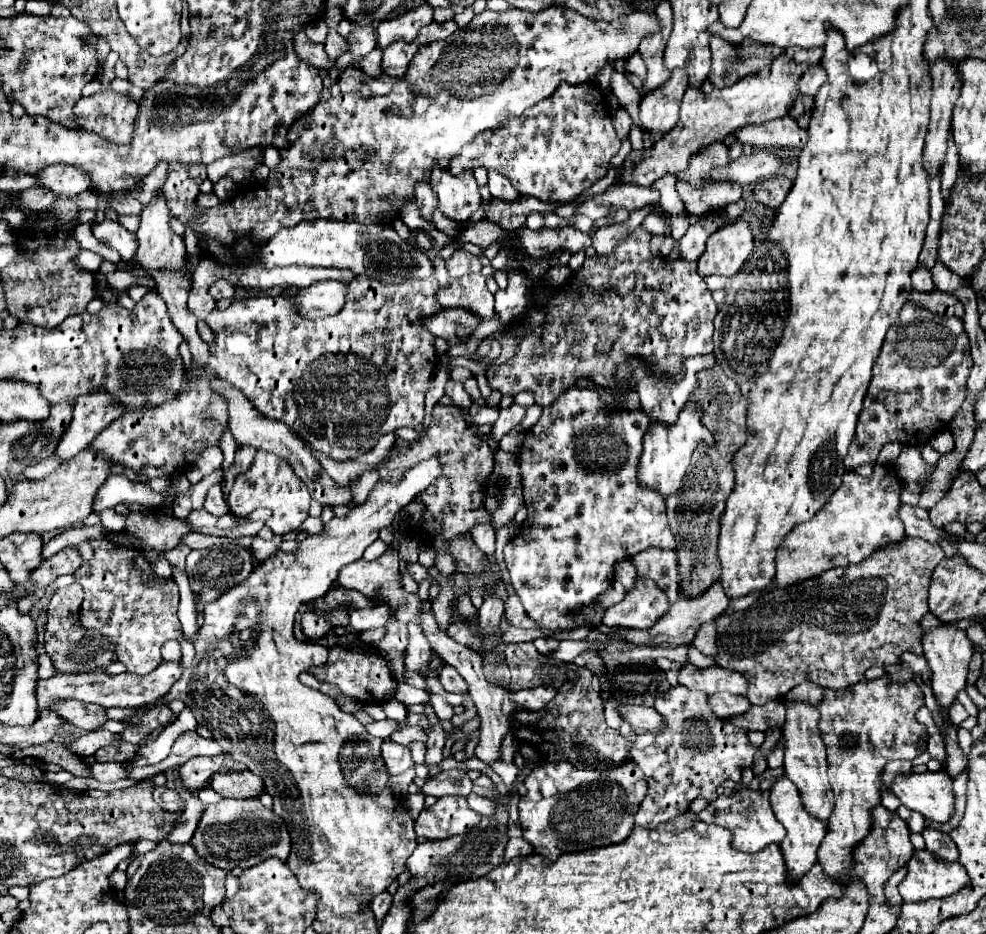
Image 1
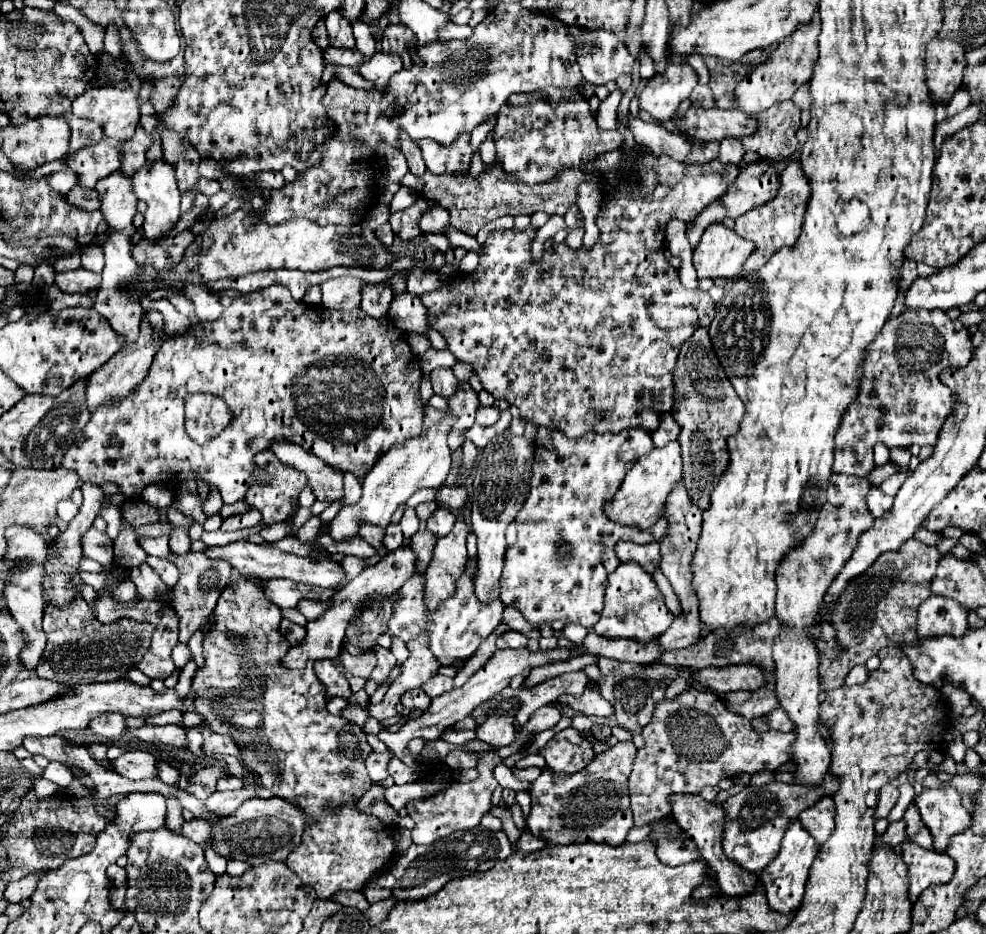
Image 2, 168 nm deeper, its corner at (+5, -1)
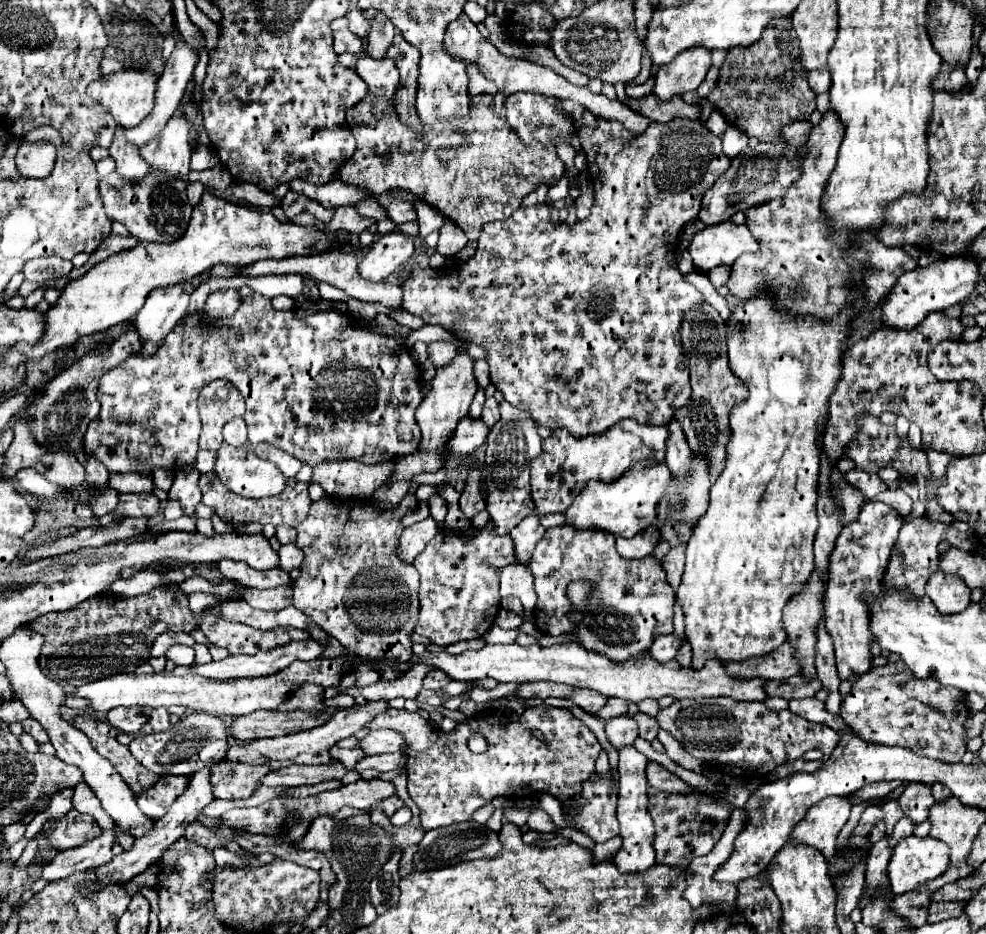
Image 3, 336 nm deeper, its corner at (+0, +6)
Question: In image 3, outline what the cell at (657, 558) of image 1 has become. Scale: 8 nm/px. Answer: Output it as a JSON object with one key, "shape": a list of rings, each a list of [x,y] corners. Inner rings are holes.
{"shape":[[[652,524],[650,528],[646,528],[646,532],[640,532],[634,538],[616,536],[616,550],[622,558],[644,558],[654,552],[658,542],[660,542],[658,528],[656,524]]]}

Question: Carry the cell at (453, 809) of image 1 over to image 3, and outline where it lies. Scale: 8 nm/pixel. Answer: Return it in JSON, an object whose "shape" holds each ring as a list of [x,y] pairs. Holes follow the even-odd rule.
{"shape":[[[544,704],[526,708],[518,722],[506,720],[504,714],[486,710],[474,716],[470,722],[458,724],[454,734],[444,734],[426,726],[426,720],[408,712],[406,708],[376,716],[366,728],[396,728],[406,736],[406,774],[408,794],[420,808],[420,824],[424,830],[466,822],[484,804],[496,796],[530,796],[538,792],[550,792],[566,806],[570,796],[580,792],[580,782],[594,772],[594,762],[600,752],[600,744],[590,728],[574,718],[568,708],[548,708]],[[540,730],[538,734],[532,734]],[[472,732],[480,732],[488,740],[484,754],[472,754],[466,746]]]}

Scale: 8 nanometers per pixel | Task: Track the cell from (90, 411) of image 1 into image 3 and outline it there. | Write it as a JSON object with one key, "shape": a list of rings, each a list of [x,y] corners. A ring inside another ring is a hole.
{"shape":[[[194,278],[186,284],[176,284],[170,288],[156,288],[148,294],[146,304],[136,316],[138,334],[144,340],[142,348],[134,356],[150,358],[162,346],[168,332],[174,330],[178,320],[186,316],[190,294],[198,288],[200,280]]]}

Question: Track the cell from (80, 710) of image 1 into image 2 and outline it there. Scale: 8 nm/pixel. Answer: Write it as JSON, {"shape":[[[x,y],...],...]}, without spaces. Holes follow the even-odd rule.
{"shape":[[[111,713],[111,715],[101,715],[97,719],[91,721],[89,729],[105,739],[119,739],[123,729],[125,729],[125,717],[123,715],[117,715],[117,713]]]}

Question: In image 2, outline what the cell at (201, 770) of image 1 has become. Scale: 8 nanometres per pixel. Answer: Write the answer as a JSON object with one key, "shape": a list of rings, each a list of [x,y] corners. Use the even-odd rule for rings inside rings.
{"shape":[[[211,733],[205,737],[205,753],[223,753],[223,755],[241,755],[241,749],[237,747],[237,743],[229,737],[229,735],[221,735],[221,733]]]}

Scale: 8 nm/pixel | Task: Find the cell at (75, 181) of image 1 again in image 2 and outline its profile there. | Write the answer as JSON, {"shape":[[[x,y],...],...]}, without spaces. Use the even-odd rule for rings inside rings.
{"shape":[[[101,139],[97,145],[83,147],[65,157],[67,165],[79,175],[83,187],[95,187],[99,179],[121,167],[121,143],[117,139]]]}

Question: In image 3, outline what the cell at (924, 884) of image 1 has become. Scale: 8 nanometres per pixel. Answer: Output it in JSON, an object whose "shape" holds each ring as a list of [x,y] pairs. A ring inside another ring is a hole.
{"shape":[[[908,836],[902,838],[890,858],[888,864],[888,878],[890,878],[890,886],[896,894],[904,894],[904,892],[912,892],[916,886],[926,884],[938,876],[942,876],[946,872],[946,868],[950,866],[950,850],[946,848],[946,844],[942,844],[940,840],[926,836],[926,838],[918,838],[918,836]]]}

